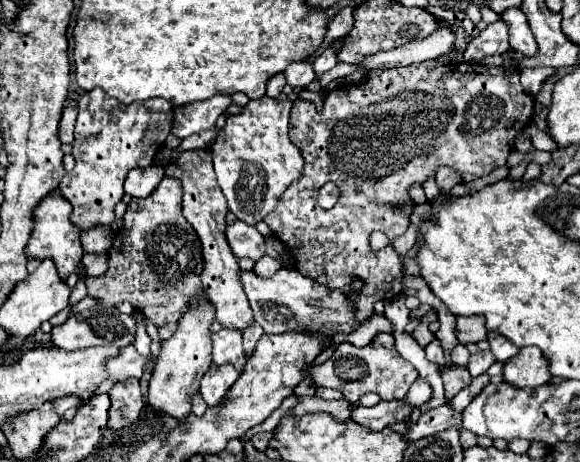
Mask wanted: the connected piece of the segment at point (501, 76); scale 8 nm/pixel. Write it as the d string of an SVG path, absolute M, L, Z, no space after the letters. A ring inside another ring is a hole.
M431 60L431 62L423 62L423 64L411 64L411 66L401 66L401 68L387 68L387 70L375 70L371 72L365 82L361 84L341 84L337 86L335 90L327 92L325 100L317 106L313 102L307 102L307 100L295 100L293 104L293 110L291 110L291 124L289 124L289 138L291 142L301 150L301 156L305 160L305 166L303 166L303 172L301 172L301 178L295 180L287 192L283 192L283 196L279 198L275 210L271 214L267 214L265 218L265 224L271 228L273 236L277 236L285 248L287 248L287 254L293 262L293 266L305 274L307 278L313 278L317 280L319 284L323 286L329 286L329 288L339 288L343 292L349 292L349 300L355 302L357 306L357 320L367 320L371 314L373 314L373 304L377 300L393 300L395 296L401 294L403 290L403 264L397 256L397 252L393 250L393 246L385 246L381 248L379 252L373 252L369 248L369 234L373 230L381 230L389 240L395 240L397 236L401 236L407 228L409 228L409 218L407 214L411 212L413 208L413 202L409 198L409 186L419 182L423 184L429 176L435 174L435 166L455 166L463 178L463 182L473 182L481 176L487 176L489 172L493 172L497 166L503 166L507 162L507 156L511 152L511 148L515 146L515 140L517 140L517 134L521 132L521 128L531 120L533 116L533 106L535 106L535 98L531 94L527 94L523 88L521 88L521 82L519 82L519 72L515 72L513 76L505 76L505 70L499 66L499 68L489 68L485 64L473 64L473 62L451 62L451 64L441 64L437 60ZM327 182L335 182L339 186L339 202L335 204L335 208L331 210L323 210L317 206L317 190L327 184ZM355 280L363 280L363 288L359 292L355 292L351 288L351 284Z

